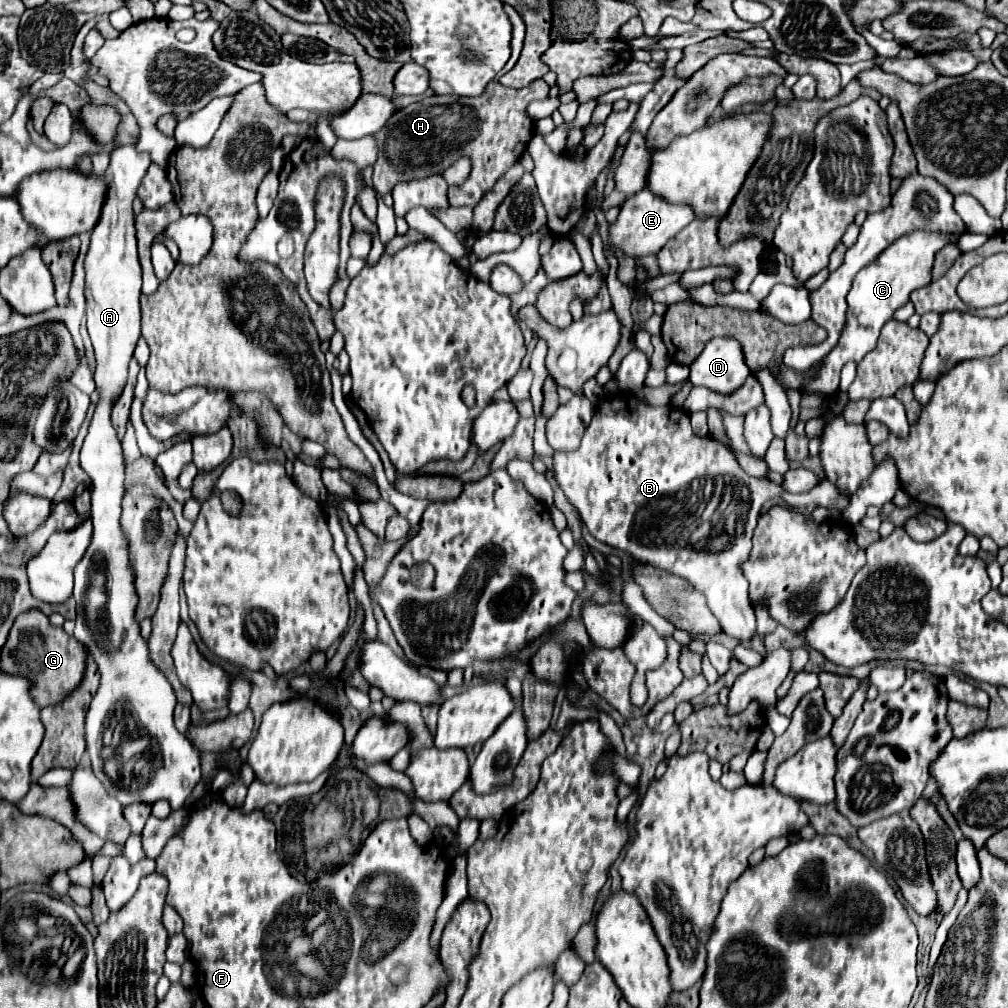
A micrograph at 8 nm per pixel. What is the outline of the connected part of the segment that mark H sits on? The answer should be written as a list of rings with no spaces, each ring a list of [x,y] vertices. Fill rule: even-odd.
[[[538,78],[526,88],[506,88],[498,80],[492,80],[486,86],[486,92],[476,98],[464,98],[464,96],[430,96],[420,102],[414,102],[390,116],[390,120],[374,134],[378,142],[378,160],[374,164],[372,182],[374,190],[384,196],[392,190],[396,182],[402,178],[428,178],[432,174],[442,174],[452,162],[466,156],[472,160],[472,172],[468,180],[460,186],[452,186],[450,190],[450,204],[452,206],[470,206],[474,208],[478,200],[496,184],[496,180],[518,162],[518,158],[528,148],[528,142],[534,136],[534,120],[528,116],[526,108],[534,100],[546,100],[550,92],[550,86]]]

